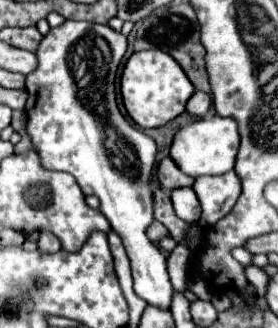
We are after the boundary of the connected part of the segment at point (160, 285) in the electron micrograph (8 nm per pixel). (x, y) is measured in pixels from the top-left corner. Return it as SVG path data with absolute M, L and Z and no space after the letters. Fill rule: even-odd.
M65 20L61 26L51 28L47 36L43 36L35 52L39 60L37 70L33 70L33 74L27 74L27 132L39 150L43 168L73 174L83 194L95 194L101 200L99 210L105 214L111 228L117 230L129 254L135 294L143 298L147 304L159 304L161 310L167 310L175 290L167 276L165 256L145 236L147 226L153 222L153 188L147 184L147 180L153 174L157 146L149 136L133 128L121 116L117 108L115 87L109 87L115 82L115 74L121 64L121 58L125 56L125 50L127 38L121 32L109 28L107 24ZM87 34L97 34L107 44L113 44L113 60L108 64L107 87L104 91L104 103L107 108L105 116L97 114L97 110L85 104L85 100L79 96L79 86L69 68L69 52ZM107 126L111 126L117 132L117 136L125 142L127 152L123 156L113 156L113 152L107 148Z

